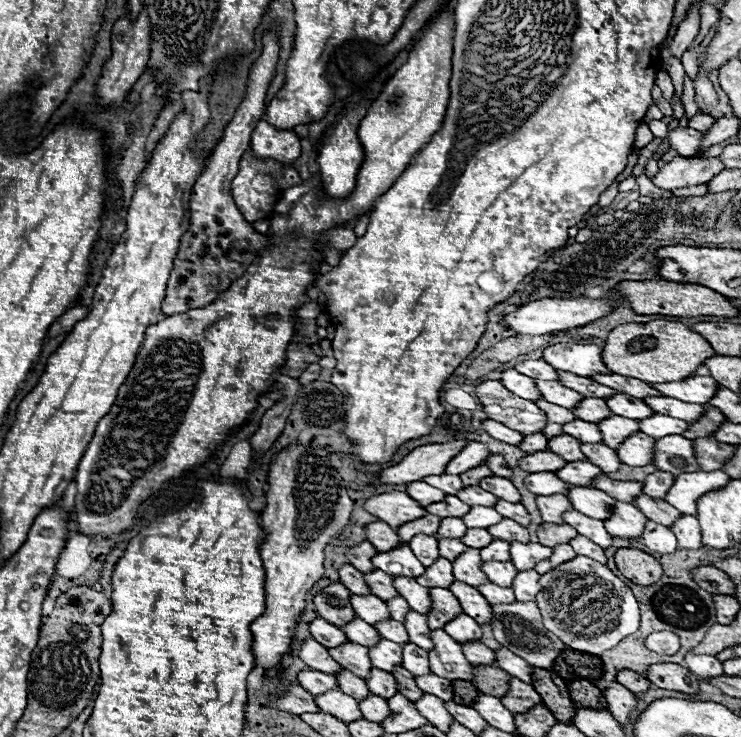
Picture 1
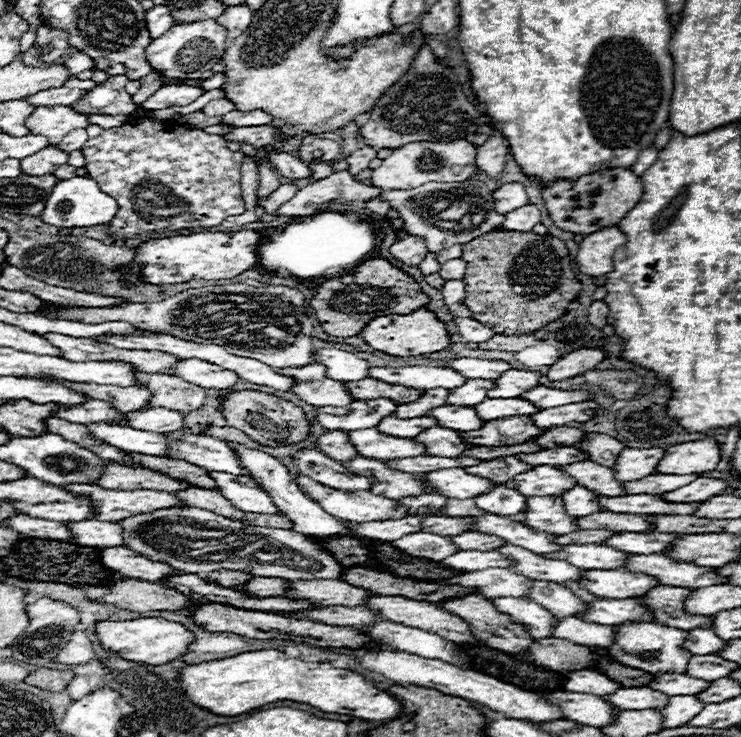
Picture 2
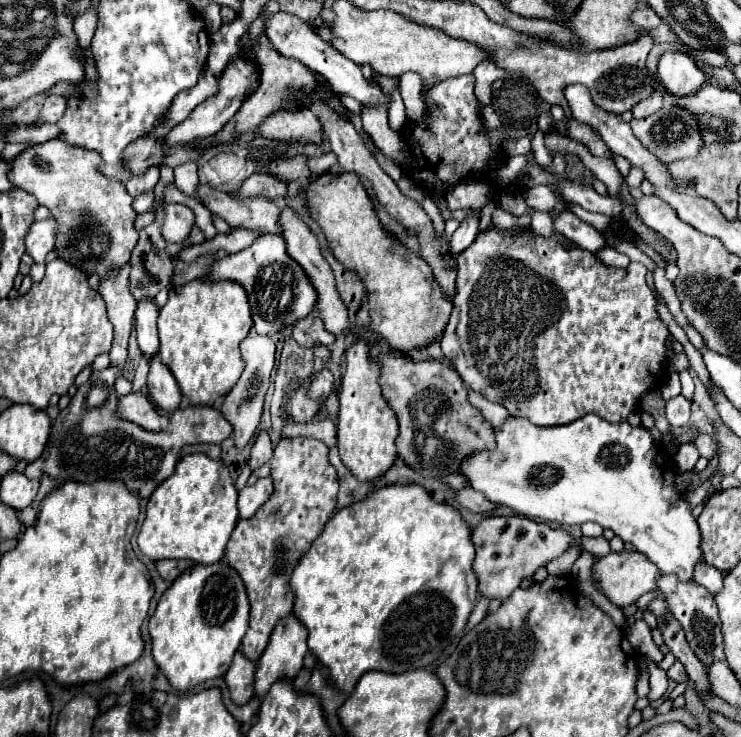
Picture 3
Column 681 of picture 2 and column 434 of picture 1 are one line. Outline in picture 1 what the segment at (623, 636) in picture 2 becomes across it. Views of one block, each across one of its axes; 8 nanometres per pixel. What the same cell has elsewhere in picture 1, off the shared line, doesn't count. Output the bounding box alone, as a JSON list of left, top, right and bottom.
[430,630,472,680]

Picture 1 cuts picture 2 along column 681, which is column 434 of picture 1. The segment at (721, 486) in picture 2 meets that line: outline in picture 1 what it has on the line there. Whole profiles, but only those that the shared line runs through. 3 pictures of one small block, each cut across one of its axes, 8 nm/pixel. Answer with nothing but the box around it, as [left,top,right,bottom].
[406,482,446,506]

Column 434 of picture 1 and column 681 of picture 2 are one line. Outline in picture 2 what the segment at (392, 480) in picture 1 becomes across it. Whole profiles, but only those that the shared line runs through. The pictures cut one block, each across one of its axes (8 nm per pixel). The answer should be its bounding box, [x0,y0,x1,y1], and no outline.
[658,438,720,474]

